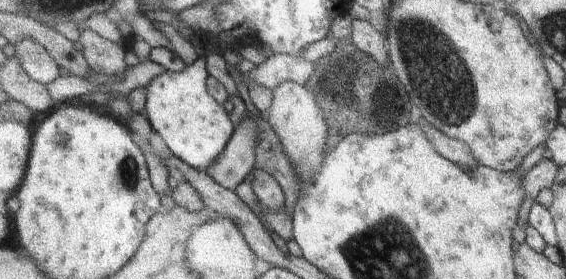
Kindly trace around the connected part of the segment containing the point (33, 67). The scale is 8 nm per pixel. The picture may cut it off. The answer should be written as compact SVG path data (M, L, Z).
M35 39L22 40L16 47L17 56L34 81L48 85L64 73L50 52Z

